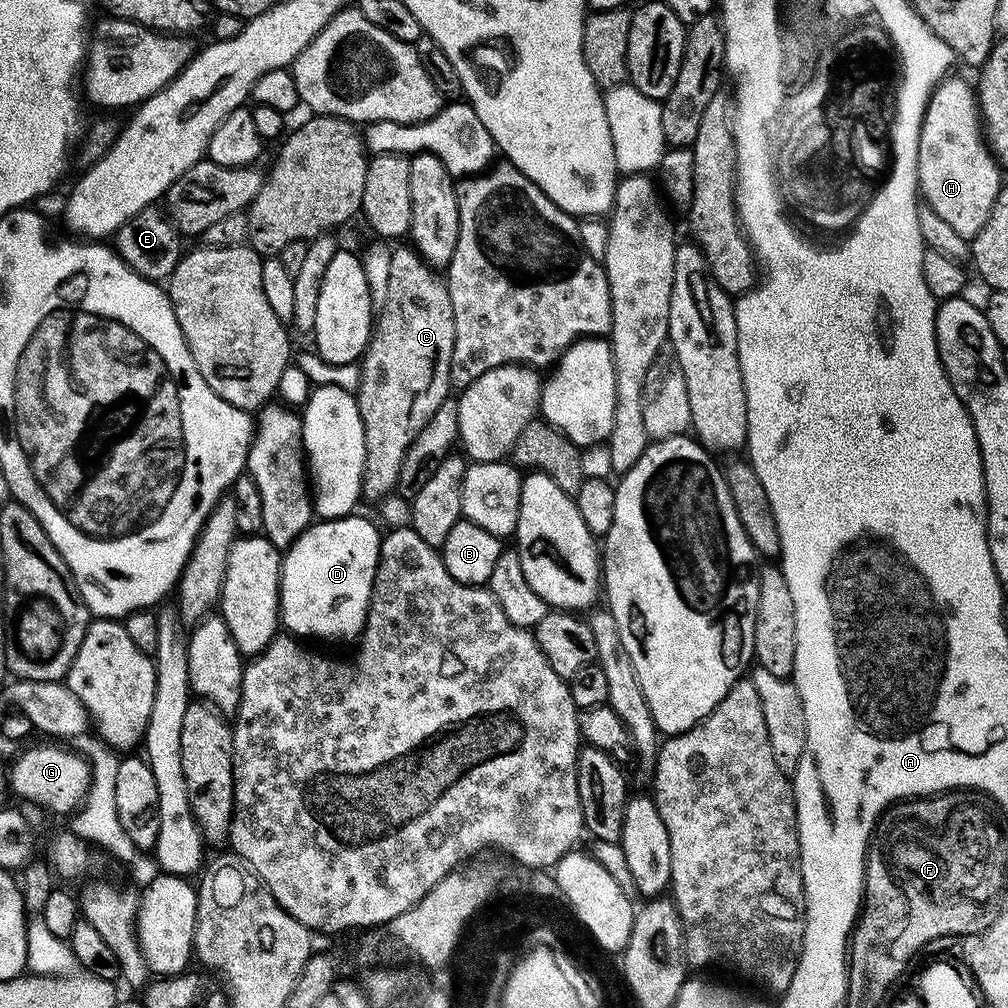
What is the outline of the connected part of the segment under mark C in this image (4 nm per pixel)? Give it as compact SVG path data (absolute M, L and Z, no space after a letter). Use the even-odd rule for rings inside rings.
M411 246L393 247L390 258L389 296L378 312L378 327L368 341L368 350L359 367L359 387L354 395L360 407L362 426L366 434L366 466L364 467L363 499L383 501L395 489L398 470L402 470L402 458L410 450L410 442L418 438L422 426L430 422L434 410L449 399L450 366L452 351L456 345L454 306L450 302L448 285L438 277L437 269L425 264L424 259Z

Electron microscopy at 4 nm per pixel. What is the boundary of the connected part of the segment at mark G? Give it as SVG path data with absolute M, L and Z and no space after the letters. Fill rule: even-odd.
M56 742L44 743L48 744L36 744L33 748L26 749L6 773L11 795L28 804L37 804L48 812L57 812L60 816L67 812L75 813L92 786L92 768L78 753L68 749L71 747L61 746Z

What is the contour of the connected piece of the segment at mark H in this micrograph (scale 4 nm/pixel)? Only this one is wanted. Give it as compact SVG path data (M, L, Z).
M955 74L949 75L932 91L932 96L924 111L924 124L920 127L916 179L923 203L929 204L950 225L954 234L962 234L962 238L970 242L978 234L978 230L986 226L986 218L990 218L994 198L998 198L1002 187L1000 171L1002 171L1001 165L992 155L992 150L982 131L980 105L976 102L973 85L959 80Z

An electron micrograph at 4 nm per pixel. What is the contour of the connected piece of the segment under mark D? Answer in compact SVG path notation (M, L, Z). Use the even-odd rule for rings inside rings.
M360 515L313 523L283 553L280 565L280 623L291 635L297 638L317 636L320 640L340 640L345 636L355 641L363 632L372 597L372 583L380 561L382 532Z

